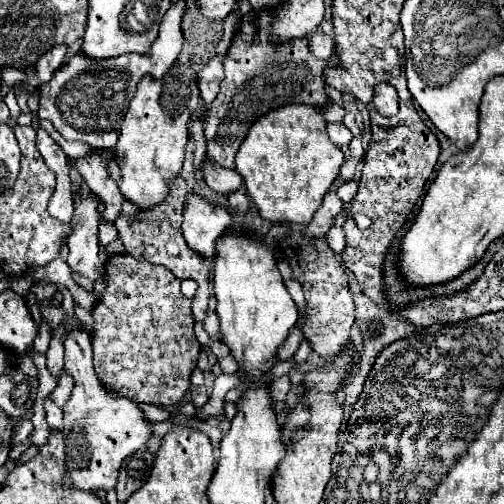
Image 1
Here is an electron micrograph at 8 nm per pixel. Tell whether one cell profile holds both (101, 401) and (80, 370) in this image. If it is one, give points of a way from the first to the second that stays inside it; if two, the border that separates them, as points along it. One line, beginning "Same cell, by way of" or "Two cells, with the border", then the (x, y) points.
Same cell, by way of (87, 387)

